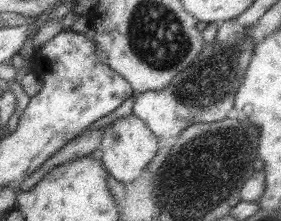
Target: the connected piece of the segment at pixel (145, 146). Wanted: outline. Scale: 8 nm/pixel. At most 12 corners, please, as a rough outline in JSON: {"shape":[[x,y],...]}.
{"shape":[[132,113],[103,127],[100,162],[127,186],[154,158],[157,137]]}

